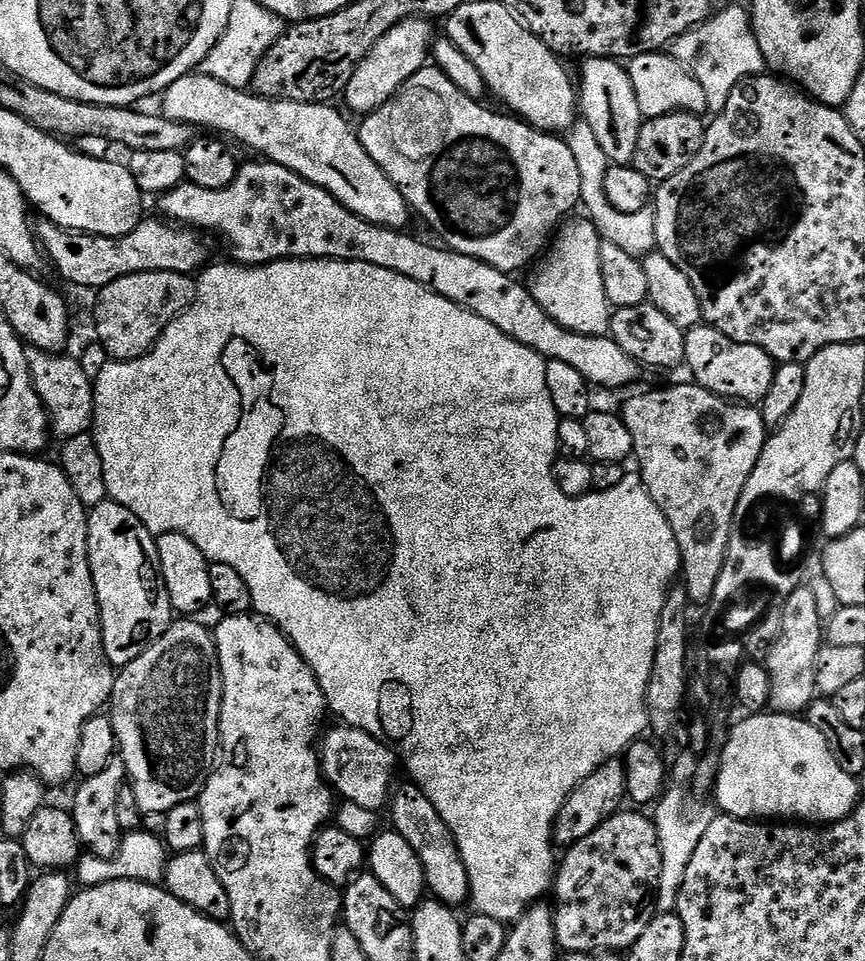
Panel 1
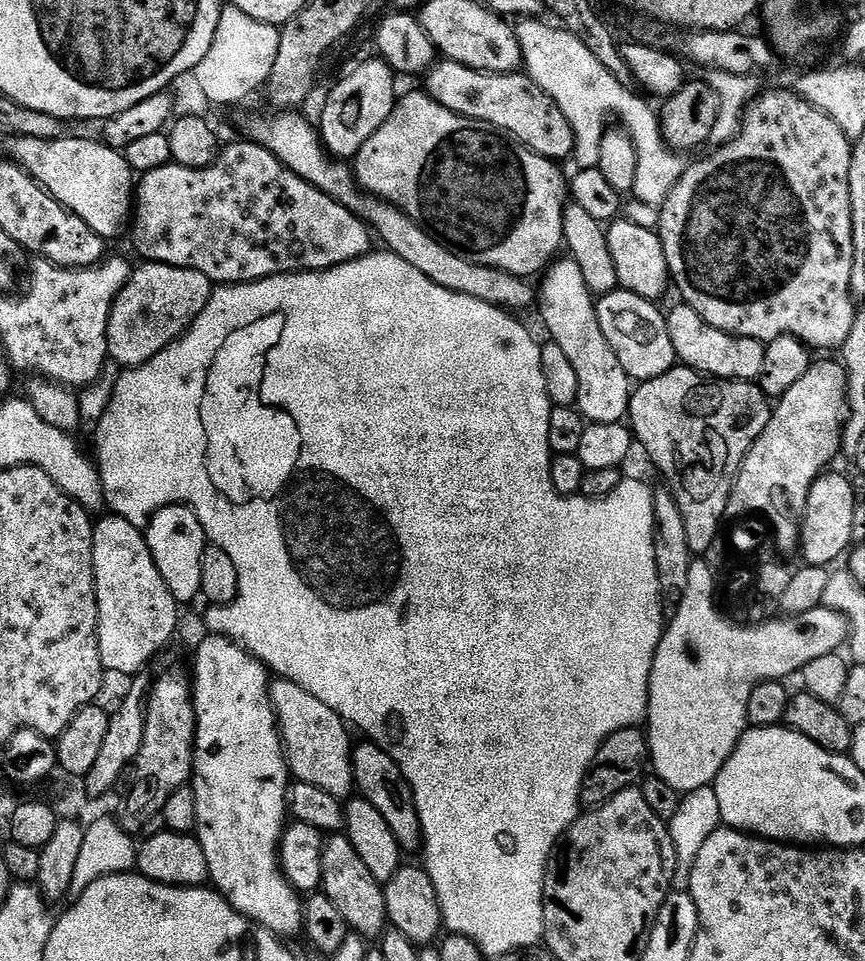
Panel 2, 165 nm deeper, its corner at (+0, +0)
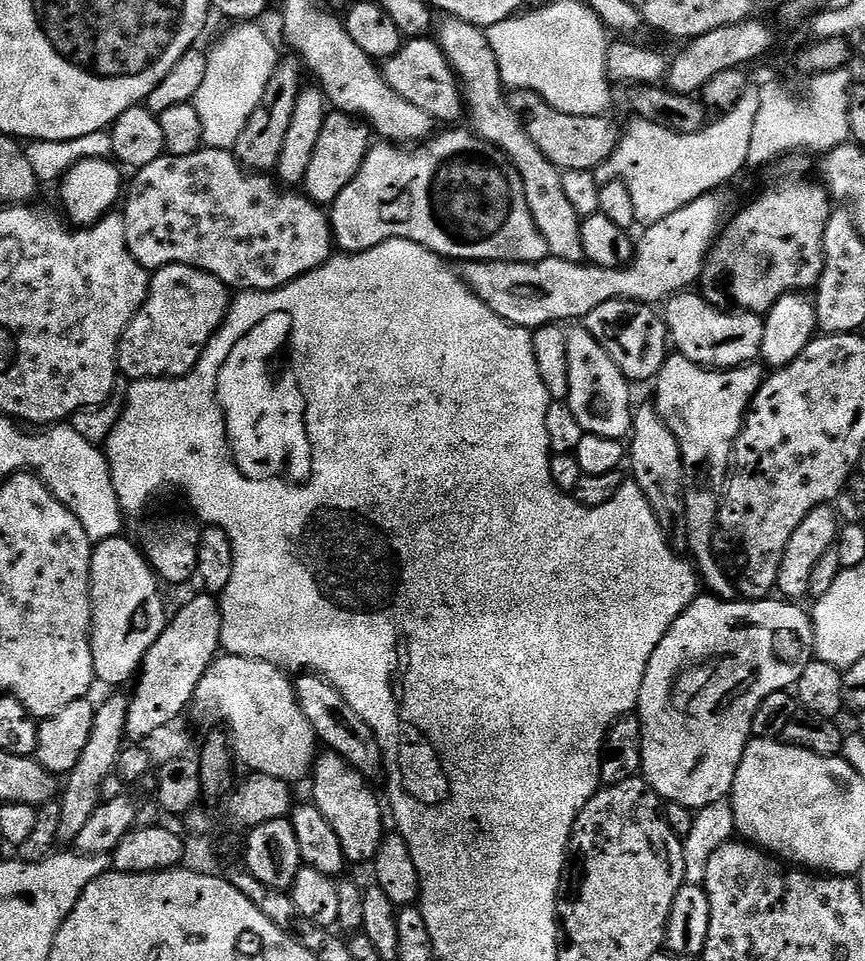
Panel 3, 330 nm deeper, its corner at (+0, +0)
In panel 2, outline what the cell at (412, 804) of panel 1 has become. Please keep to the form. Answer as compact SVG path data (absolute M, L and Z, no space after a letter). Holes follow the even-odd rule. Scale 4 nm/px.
M374 742L363 743L357 743L352 749L352 773L356 779L355 791L359 793L363 800L370 802L374 806L374 810L378 810L378 814L382 814L382 818L386 818L386 826L390 826L390 830L394 830L394 838L400 843L401 849L405 853L419 853L422 848L420 819L416 809L416 800L412 797L411 784L408 783L407 778L398 770L394 758L390 758L390 754L386 754L386 750L382 750Z

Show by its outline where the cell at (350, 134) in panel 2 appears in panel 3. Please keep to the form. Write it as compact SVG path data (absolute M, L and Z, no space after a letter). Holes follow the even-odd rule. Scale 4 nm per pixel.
M329 111L324 118L322 134L318 134L318 146L314 146L314 154L310 158L310 170L306 170L306 178L302 185L305 196L309 196L315 204L330 206L354 182L354 174L362 166L370 147L374 133L363 120L347 116L345 112Z

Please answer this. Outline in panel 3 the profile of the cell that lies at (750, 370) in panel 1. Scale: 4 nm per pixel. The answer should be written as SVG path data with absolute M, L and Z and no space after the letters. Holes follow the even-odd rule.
M685 290L671 297L662 308L662 319L668 329L671 347L679 355L690 358L690 362L713 370L740 368L753 363L759 357L762 346L763 319L755 312L724 310L723 307L709 304L696 290Z

